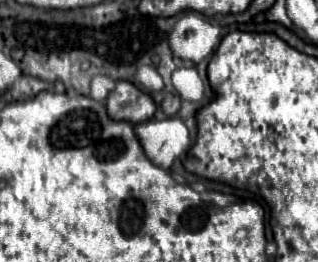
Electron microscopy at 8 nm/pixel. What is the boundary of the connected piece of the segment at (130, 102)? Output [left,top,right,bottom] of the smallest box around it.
[105,80,155,124]

